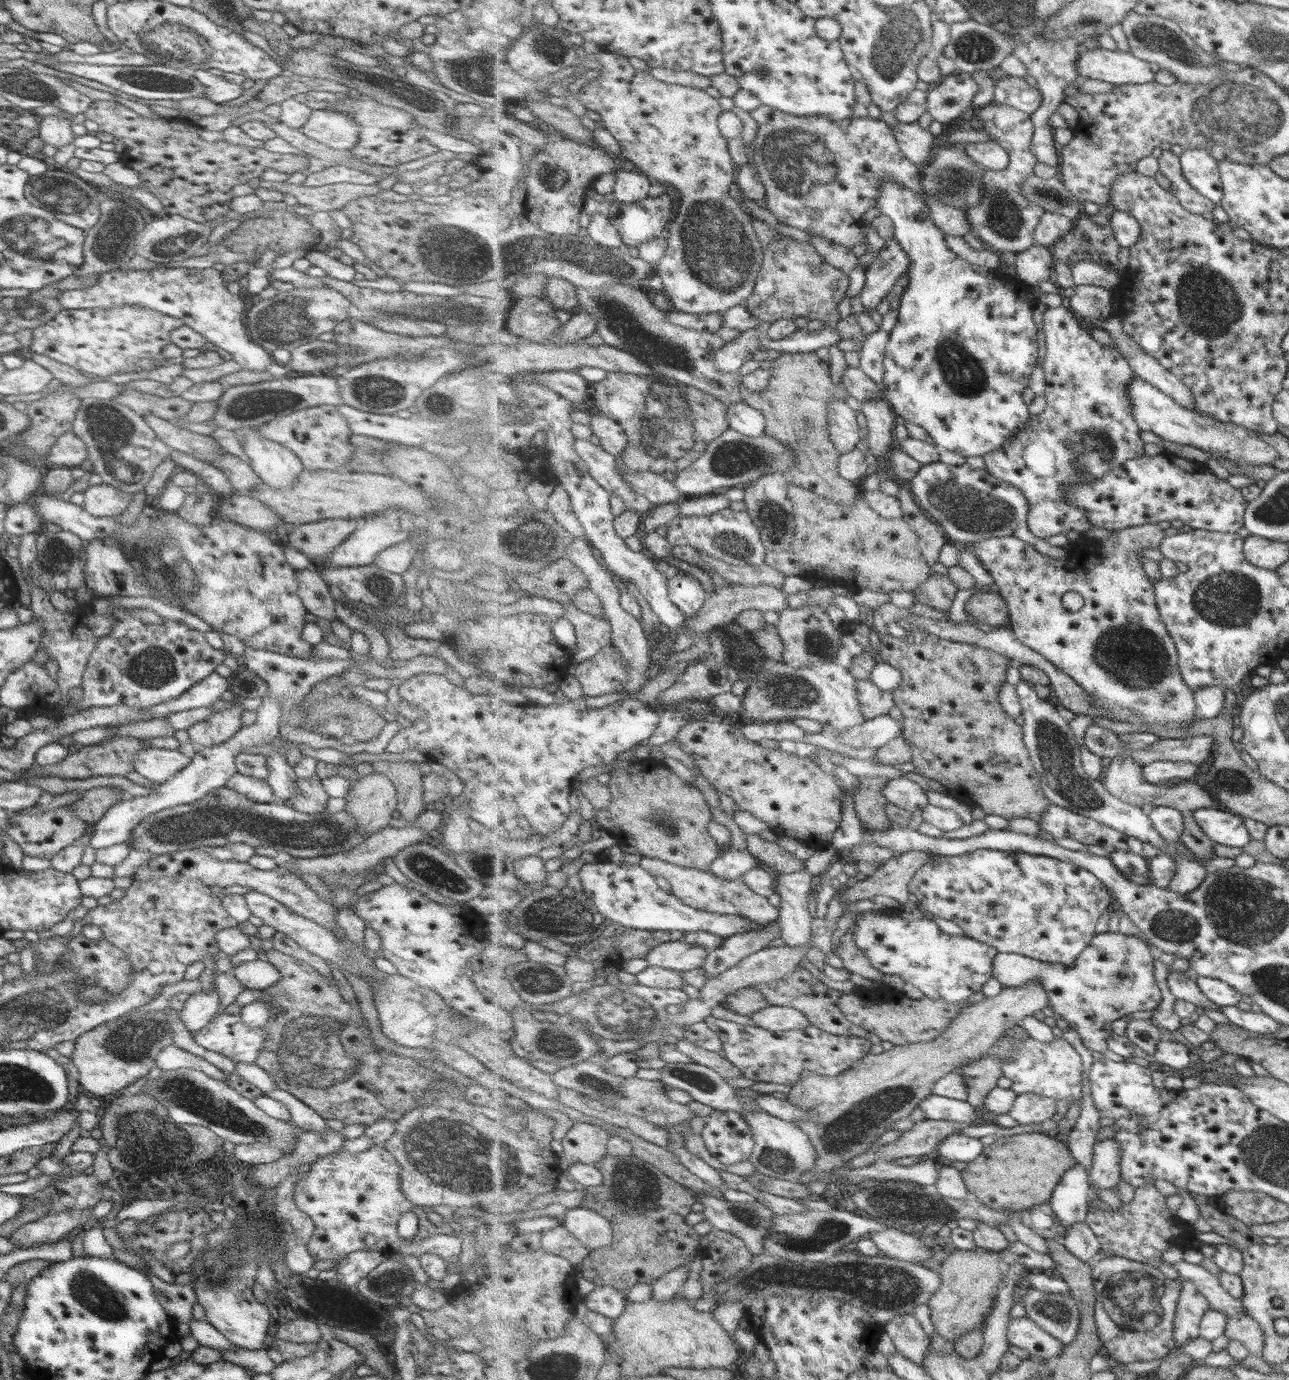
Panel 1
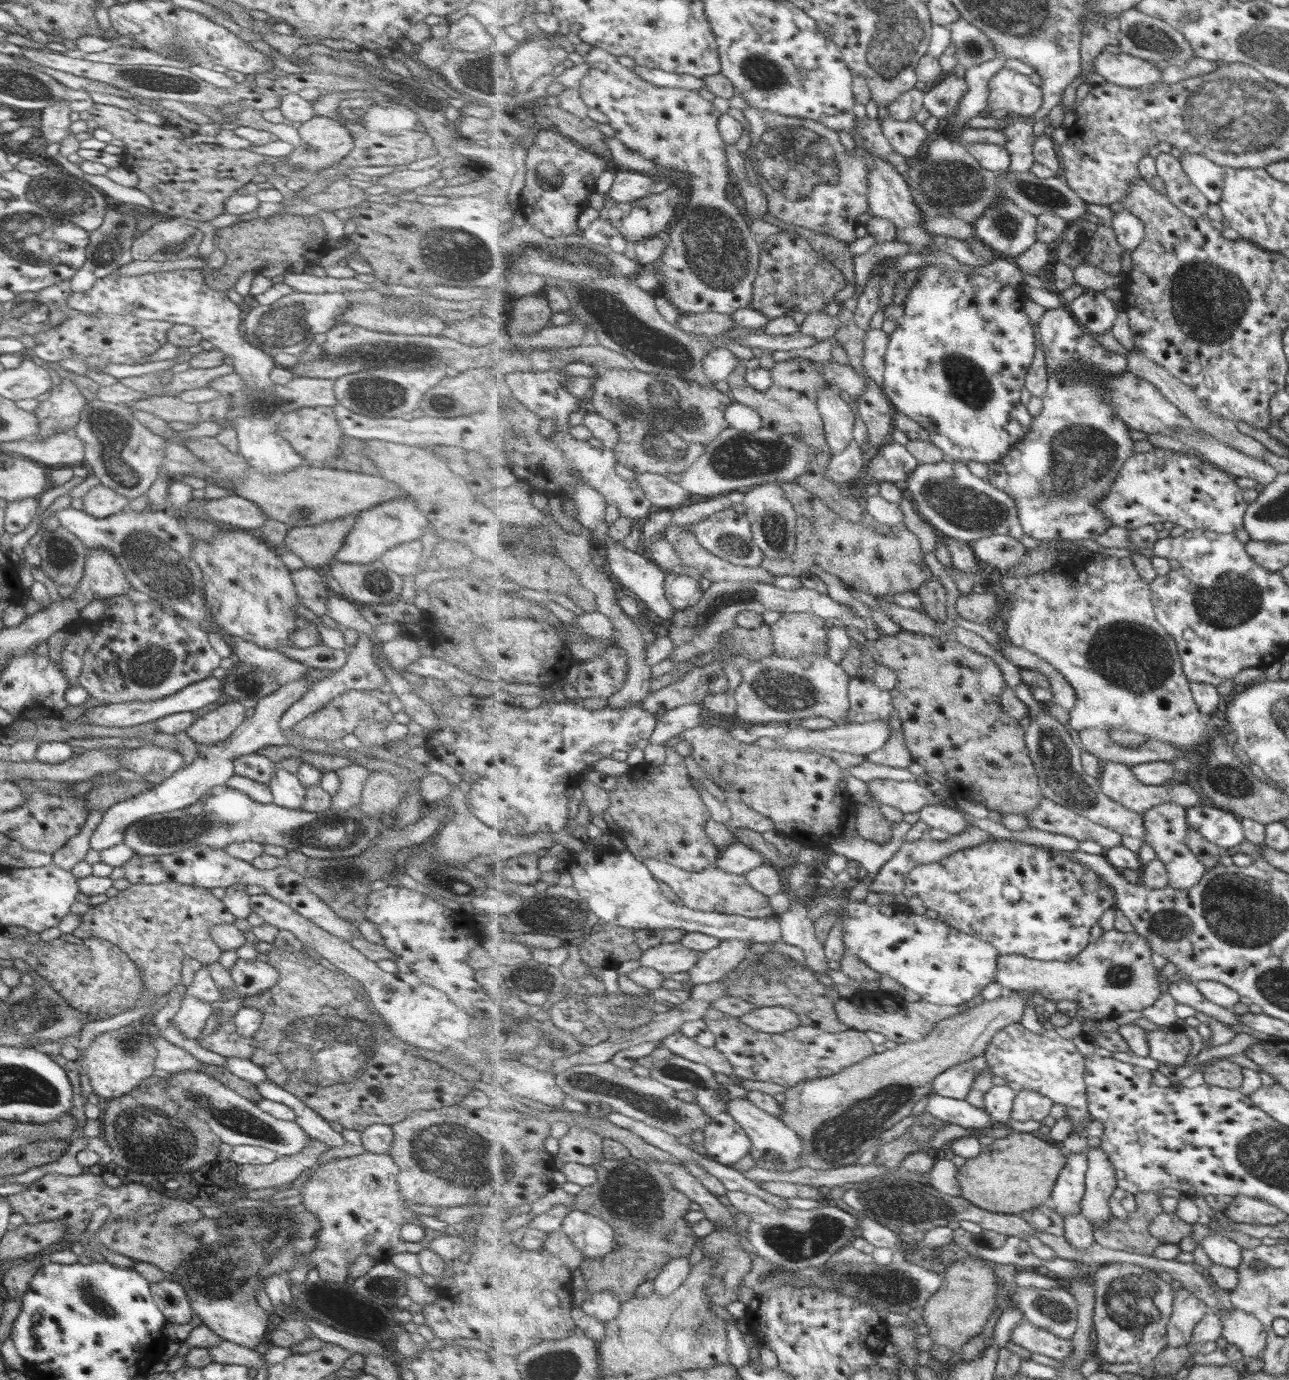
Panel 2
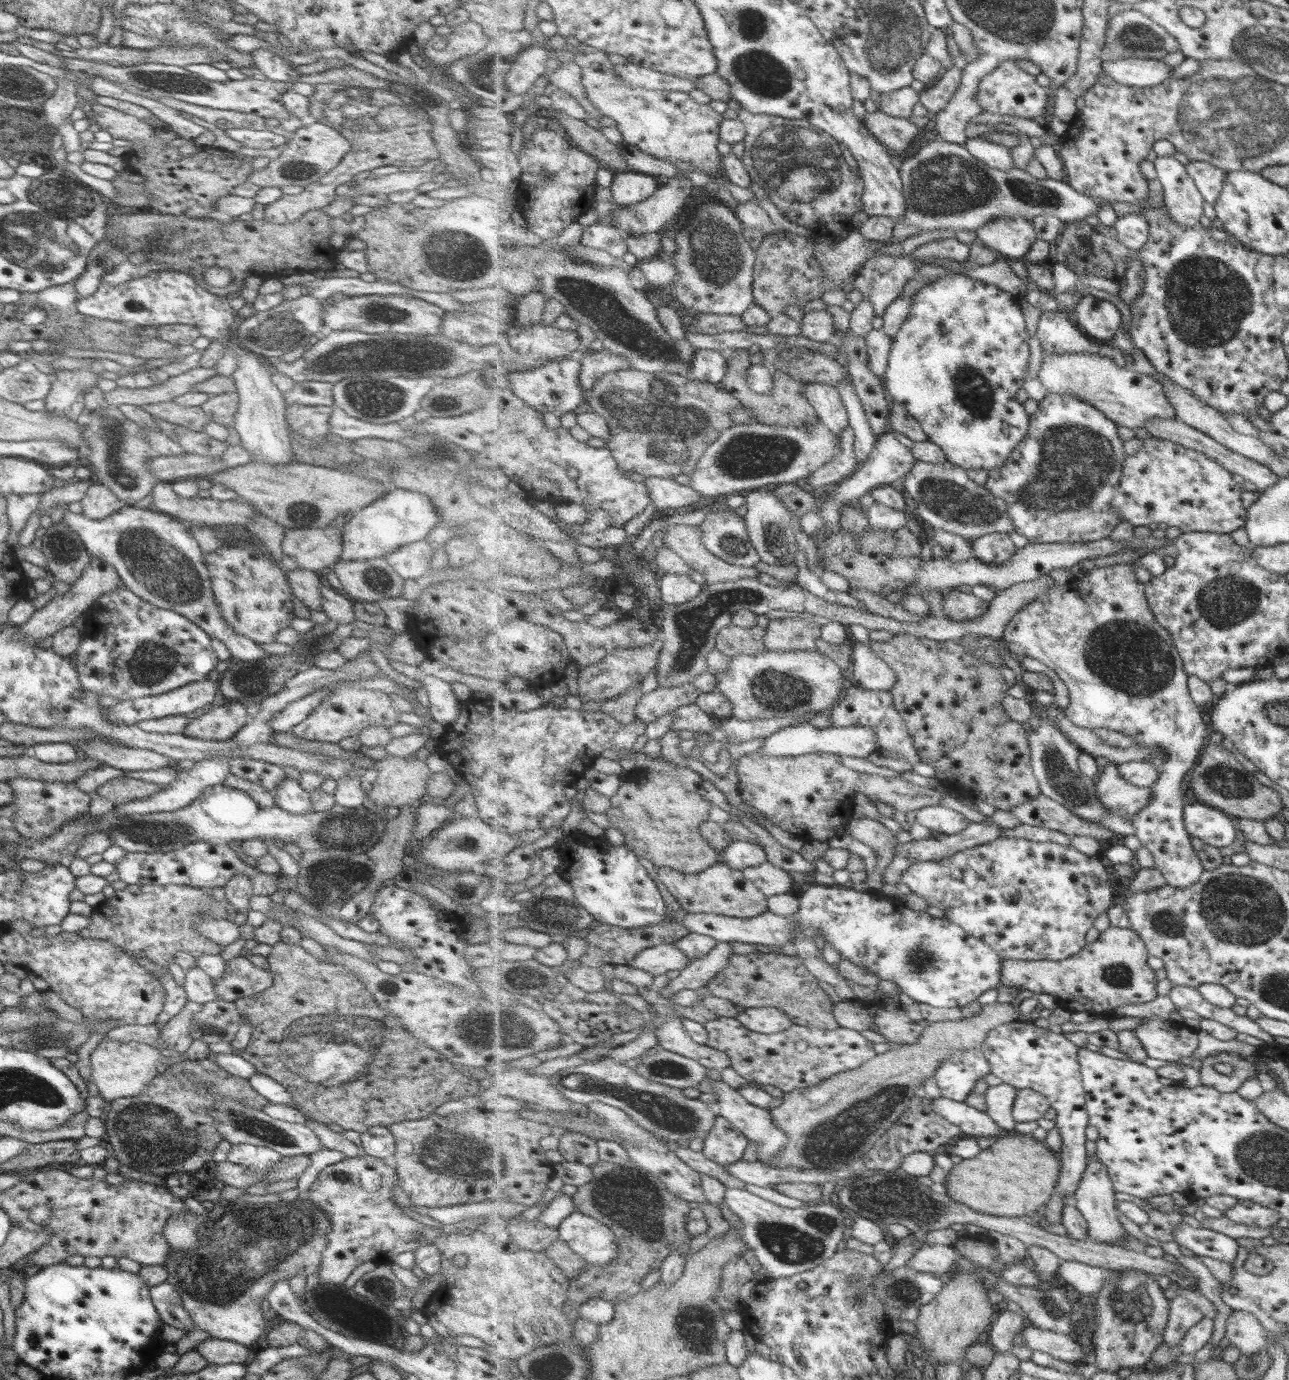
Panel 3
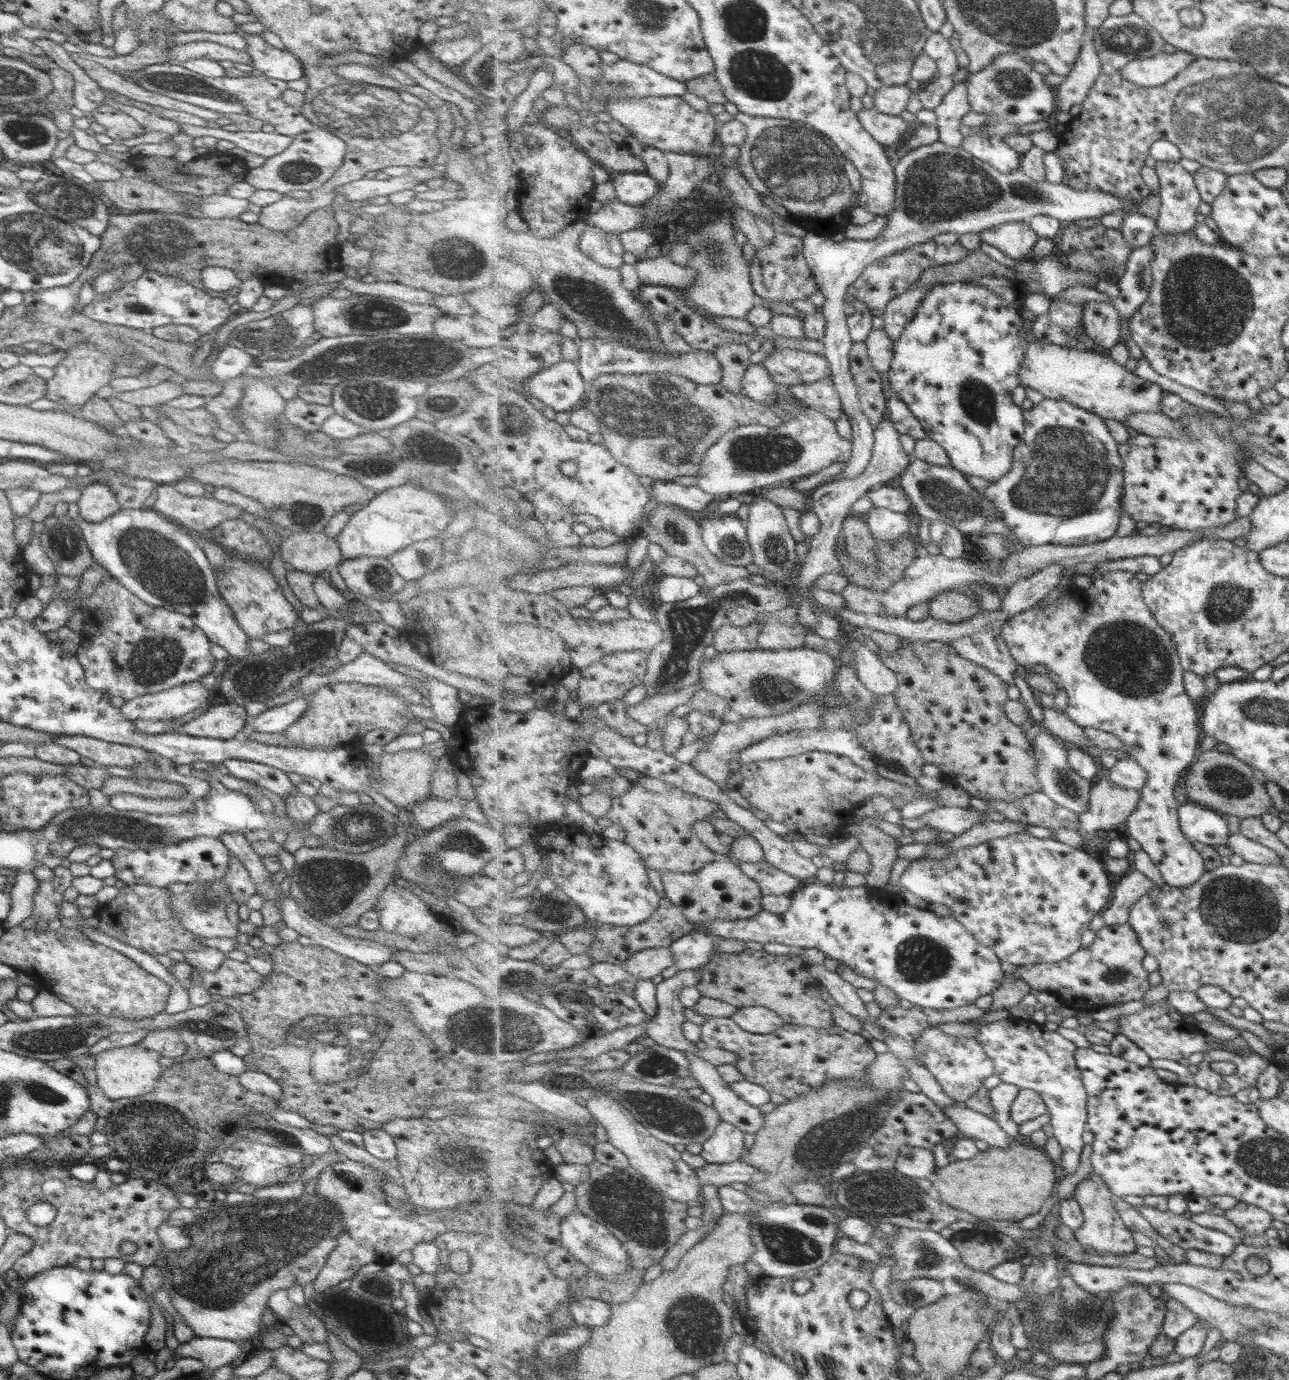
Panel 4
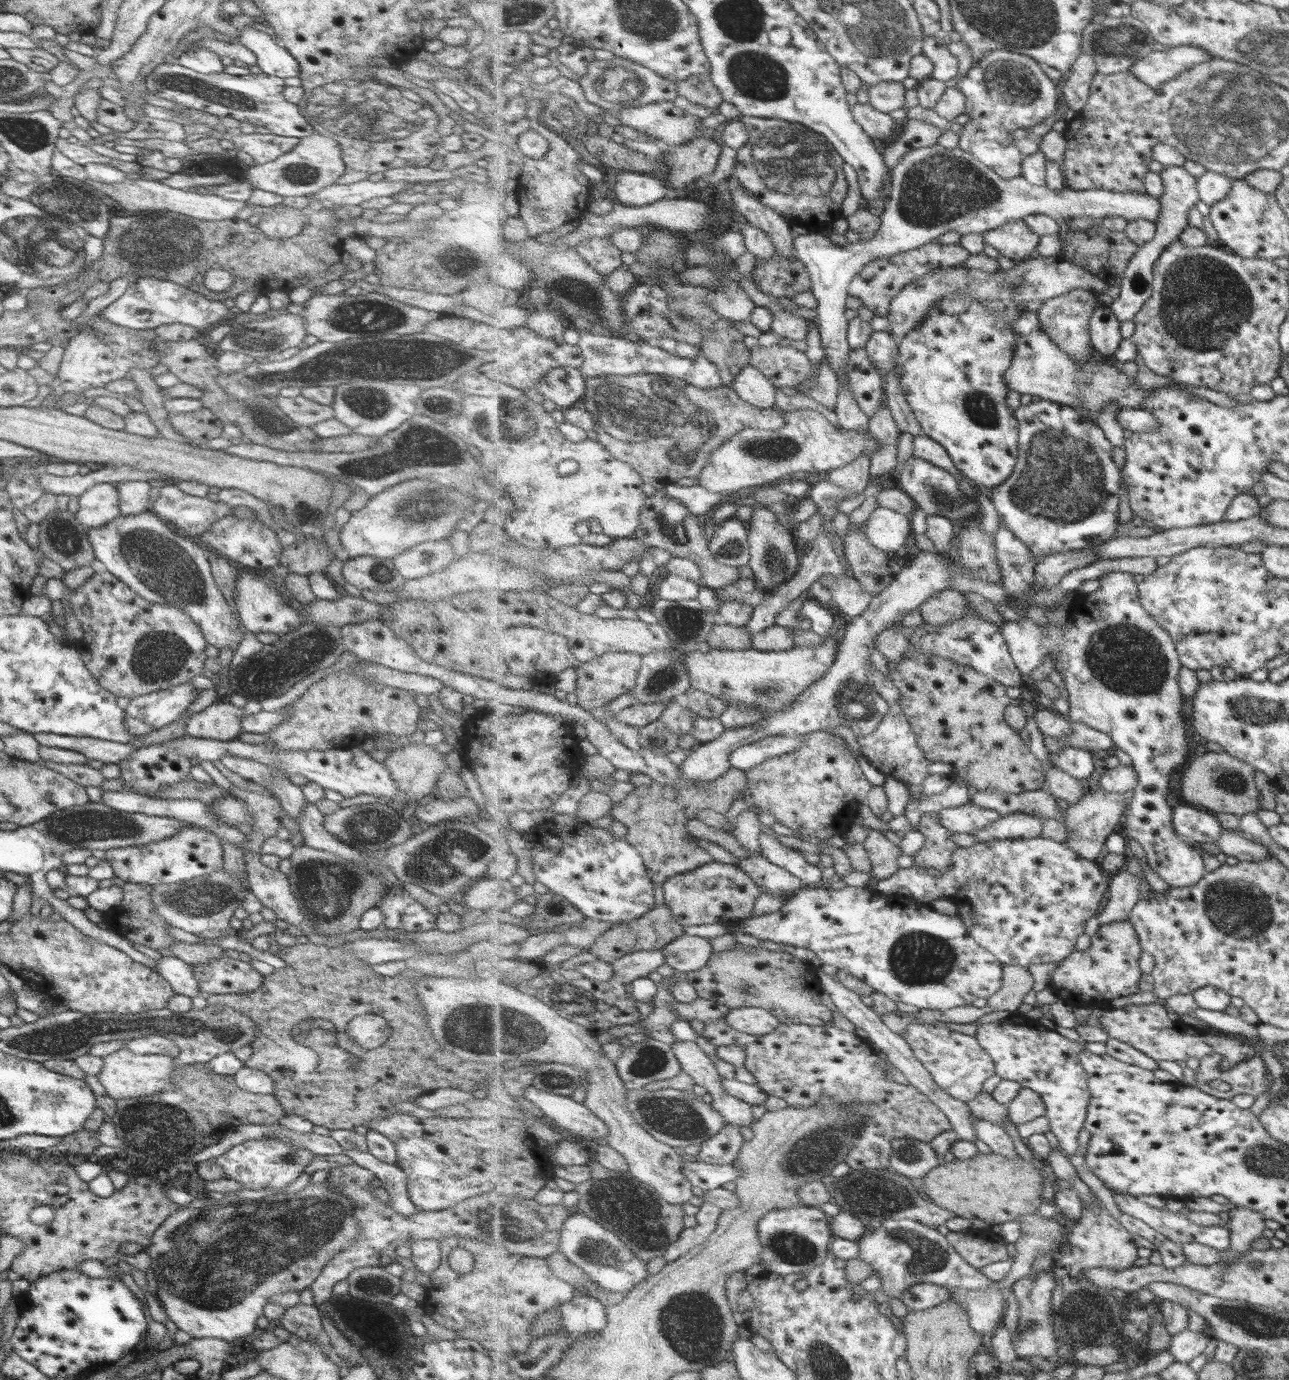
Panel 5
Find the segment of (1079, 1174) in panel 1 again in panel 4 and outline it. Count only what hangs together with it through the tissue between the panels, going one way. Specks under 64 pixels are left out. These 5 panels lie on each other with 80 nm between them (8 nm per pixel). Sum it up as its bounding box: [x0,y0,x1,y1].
[978,1016,1089,1174]

